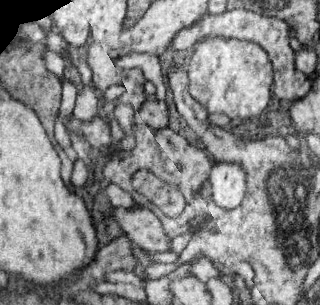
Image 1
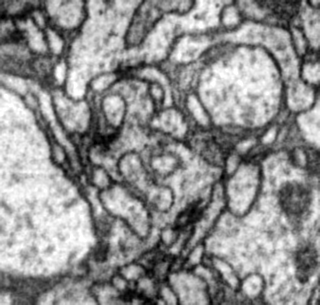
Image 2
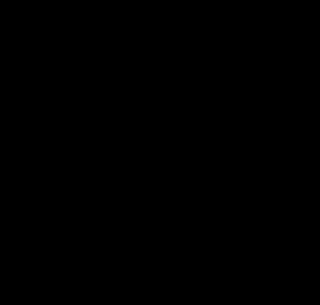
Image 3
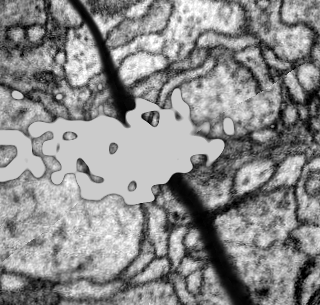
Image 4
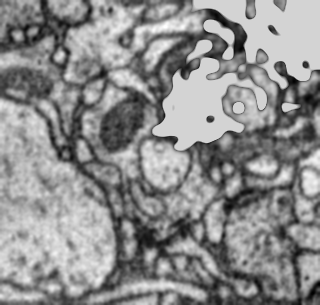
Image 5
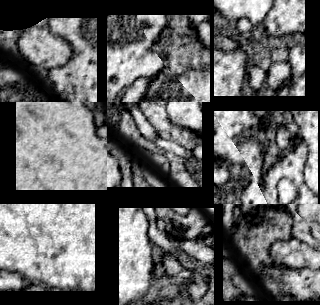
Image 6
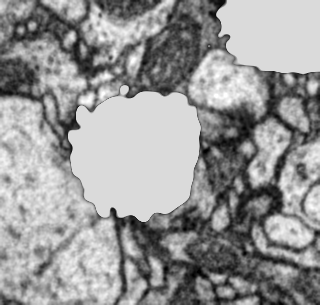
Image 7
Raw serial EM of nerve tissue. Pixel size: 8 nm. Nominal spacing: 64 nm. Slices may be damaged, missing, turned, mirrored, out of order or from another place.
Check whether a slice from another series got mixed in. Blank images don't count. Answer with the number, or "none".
none

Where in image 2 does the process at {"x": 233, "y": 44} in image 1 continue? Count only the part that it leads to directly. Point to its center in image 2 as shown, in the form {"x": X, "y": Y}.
{"x": 243, "y": 88}

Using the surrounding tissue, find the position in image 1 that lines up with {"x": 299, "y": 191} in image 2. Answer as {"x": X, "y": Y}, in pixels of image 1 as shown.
{"x": 290, "y": 180}

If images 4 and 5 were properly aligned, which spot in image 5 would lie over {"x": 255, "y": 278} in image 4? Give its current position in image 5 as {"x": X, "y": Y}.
{"x": 267, "y": 275}

